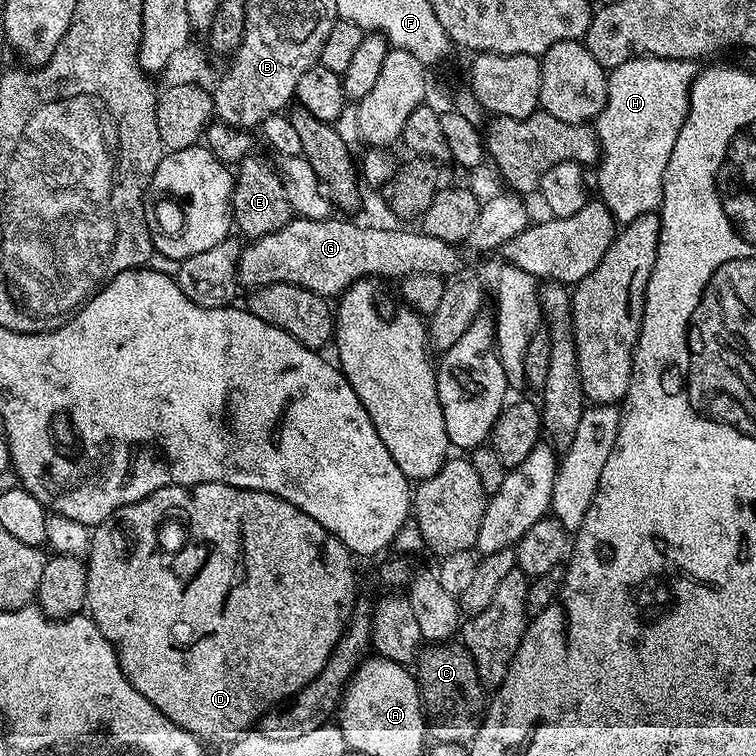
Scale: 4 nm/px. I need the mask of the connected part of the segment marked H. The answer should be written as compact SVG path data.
M639 56L608 72L606 106L594 121L600 141L594 188L600 191L598 199L610 210L617 225L629 224L634 218L659 209L666 162L674 154L678 130L684 125L688 95L697 71L697 65L690 60Z

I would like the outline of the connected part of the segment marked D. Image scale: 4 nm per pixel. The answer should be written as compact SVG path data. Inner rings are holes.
M171 484L138 502L124 504L121 508L116 508L114 514L110 514L110 518L106 518L102 523L95 525L92 532L92 544L88 547L86 557L88 573L86 574L86 598L84 602L87 615L92 617L92 621L98 626L98 630L102 630L105 638L114 645L116 657L120 659L120 669L123 670L125 678L130 682L130 686L134 686L134 690L138 690L138 694L142 694L142 698L146 698L166 718L170 718L170 722L174 722L182 730L186 730L190 735L199 738L201 741L224 740L227 736L232 738L245 730L251 729L265 712L287 700L298 690L302 690L302 686L310 683L320 673L322 666L326 666L334 646L340 641L340 635L347 628L348 621L352 619L353 611L358 603L356 572L352 569L352 560L354 561L353 553L349 552L339 538L327 532L318 522L314 522L314 518L310 518L302 510L298 510L290 502L286 502L274 494L250 490L249 488L235 488L229 484Z

